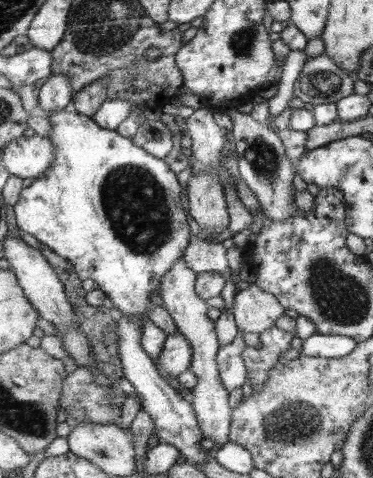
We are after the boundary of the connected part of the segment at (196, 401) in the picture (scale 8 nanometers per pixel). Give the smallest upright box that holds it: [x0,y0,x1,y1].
[159,258,232,448]

